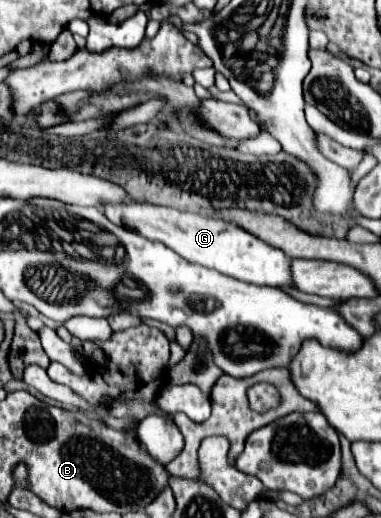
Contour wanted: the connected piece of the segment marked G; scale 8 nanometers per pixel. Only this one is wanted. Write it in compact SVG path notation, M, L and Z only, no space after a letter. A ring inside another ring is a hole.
M132 201L132 205L108 205L108 209L104 209L104 215L116 225L128 225L130 229L144 235L146 239L164 243L166 247L170 247L190 263L216 269L228 277L254 283L254 285L294 289L292 269L290 269L292 259L286 257L284 251L254 237L234 221L198 215L198 213L196 215L184 213L178 209L138 203L138 201Z

